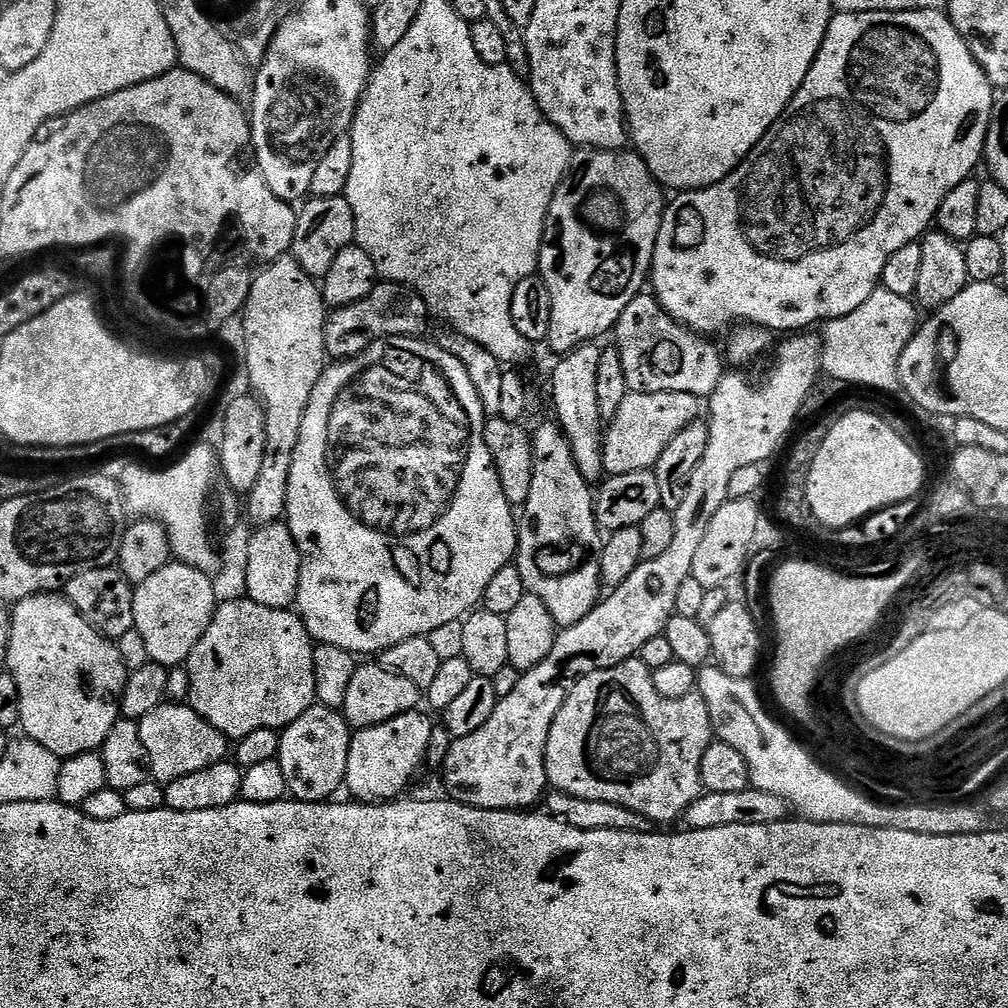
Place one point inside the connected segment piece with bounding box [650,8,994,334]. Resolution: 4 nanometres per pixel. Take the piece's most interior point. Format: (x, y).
(895, 112)

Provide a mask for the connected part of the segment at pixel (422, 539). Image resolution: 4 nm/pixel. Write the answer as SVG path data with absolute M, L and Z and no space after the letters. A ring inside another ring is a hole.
M381 336L379 340L373 340L364 352L359 356L349 356L337 359L329 363L320 373L318 384L314 386L314 394L310 394L310 402L306 406L306 414L302 418L302 430L298 434L298 446L294 450L294 462L290 462L290 486L286 490L286 510L284 515L290 534L294 534L294 542L300 551L300 581L298 582L298 594L296 604L298 615L303 620L313 641L330 646L342 646L342 650L353 654L360 652L373 652L379 654L385 652L390 646L396 646L398 642L406 642L406 638L429 636L438 626L445 622L464 620L468 613L473 611L483 601L486 594L486 586L502 570L502 566L513 563L518 551L518 516L514 513L514 506L502 494L502 482L498 478L498 470L494 458L490 454L490 446L484 441L484 400L480 397L478 389L468 391L465 396L460 388L462 384L468 384L472 376L468 368L452 352L431 344L428 338L419 336ZM366 446L410 446L410 448L426 448L428 454L432 448L446 448L444 454L432 456L434 470L428 472L428 458L408 458L406 464L400 462L400 452L388 452L382 460L382 470L372 470L368 474L368 488L362 488L362 496L352 496L352 500L346 500L346 504L340 504L336 500L336 492L332 492L332 484L342 488L340 474L334 474L338 466L334 466L336 458L340 454L336 452L364 452Z

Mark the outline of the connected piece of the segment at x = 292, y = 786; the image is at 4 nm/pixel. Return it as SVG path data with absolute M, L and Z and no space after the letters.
M313 706L289 724L280 732L280 754L279 762L282 766L282 774L286 774L286 786L289 793L297 800L305 800L307 804L319 804L333 799L332 796L339 788L345 787L346 762L350 758L350 746L352 745L353 729L347 720L337 709Z

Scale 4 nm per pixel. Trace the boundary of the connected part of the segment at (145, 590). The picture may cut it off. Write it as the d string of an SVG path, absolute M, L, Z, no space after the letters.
M170 562L158 570L158 574L150 574L146 582L135 585L134 622L138 634L146 641L146 654L149 661L161 664L164 668L181 667L190 658L194 646L198 646L198 638L206 634L212 616L218 607L216 588L212 585L213 577L209 573L198 570L190 564Z

